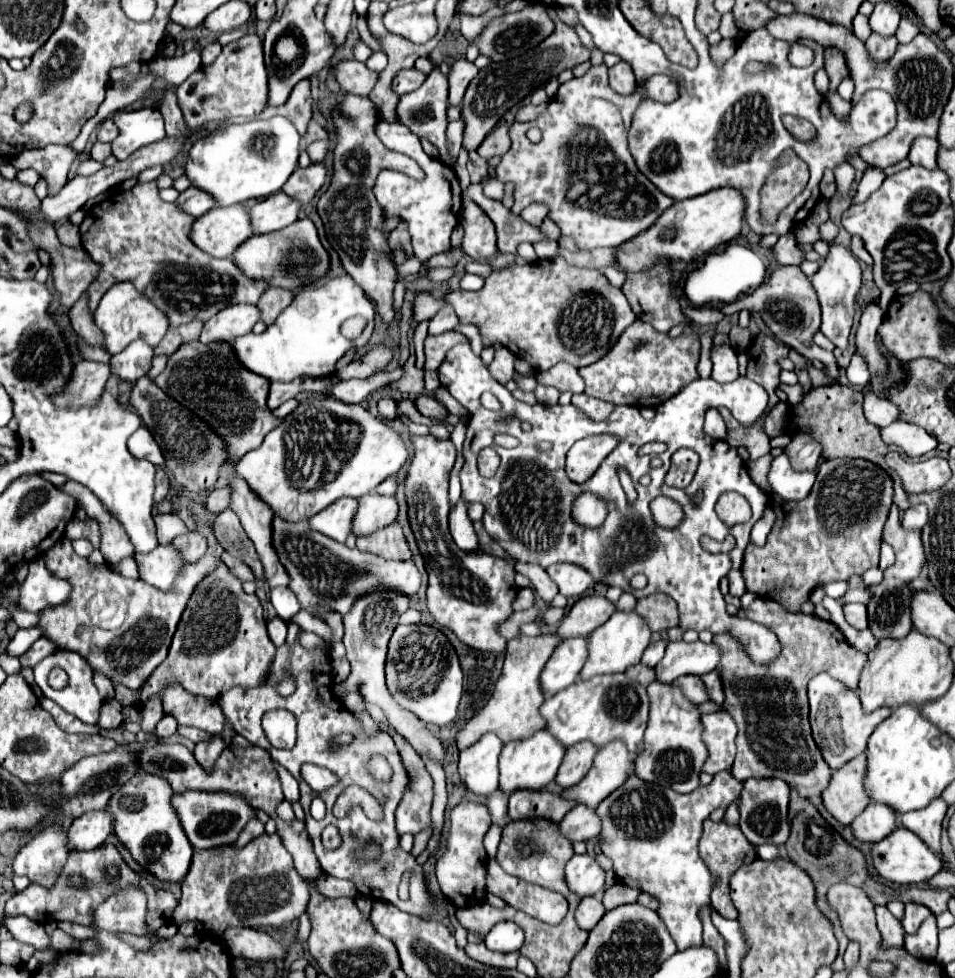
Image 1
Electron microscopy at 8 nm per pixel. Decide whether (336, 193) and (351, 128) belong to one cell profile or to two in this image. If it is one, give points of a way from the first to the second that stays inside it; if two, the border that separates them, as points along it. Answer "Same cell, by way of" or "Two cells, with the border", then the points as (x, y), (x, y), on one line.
Same cell, by way of (338, 160)

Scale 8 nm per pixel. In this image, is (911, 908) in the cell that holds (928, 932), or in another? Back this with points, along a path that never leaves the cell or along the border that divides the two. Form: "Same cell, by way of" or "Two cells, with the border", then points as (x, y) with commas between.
Two cells, with the border (907, 934), (916, 933), (916, 931), (920, 928), (920, 925), (928, 917), (930, 917), (930, 915), (933, 914)

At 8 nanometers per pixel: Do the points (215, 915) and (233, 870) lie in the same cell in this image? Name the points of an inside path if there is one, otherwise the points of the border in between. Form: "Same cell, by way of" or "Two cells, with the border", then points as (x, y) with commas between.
Same cell, by way of (222, 893)

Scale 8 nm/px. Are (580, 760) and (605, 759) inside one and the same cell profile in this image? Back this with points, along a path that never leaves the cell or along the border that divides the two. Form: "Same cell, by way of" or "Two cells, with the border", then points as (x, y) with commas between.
Two cells, with the border (560, 790), (575, 787), (586, 777), (599, 748)

